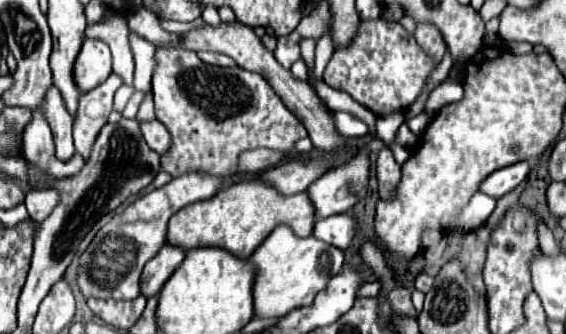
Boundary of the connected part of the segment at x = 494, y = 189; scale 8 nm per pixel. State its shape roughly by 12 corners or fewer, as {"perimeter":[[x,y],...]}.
{"perimeter":[[526,160],[500,168],[480,184],[480,192],[502,198],[530,172]]}

